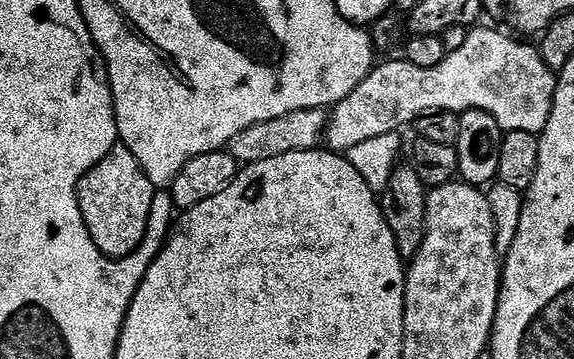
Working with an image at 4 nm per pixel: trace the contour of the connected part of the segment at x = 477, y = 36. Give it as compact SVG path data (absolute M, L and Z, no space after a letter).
M474 26L469 29L466 42L459 50L447 52L444 62L440 66L412 66L405 58L390 58L387 64L379 63L338 104L333 105L328 116L324 144L331 152L349 154L353 148L360 148L369 140L380 140L393 137L393 132L406 128L415 123L419 116L428 112L457 112L459 114L468 109L482 109L492 114L503 131L524 132L541 135L550 122L555 100L555 90L558 88L557 73L547 66L541 51L530 42L520 42L497 32L494 28Z

